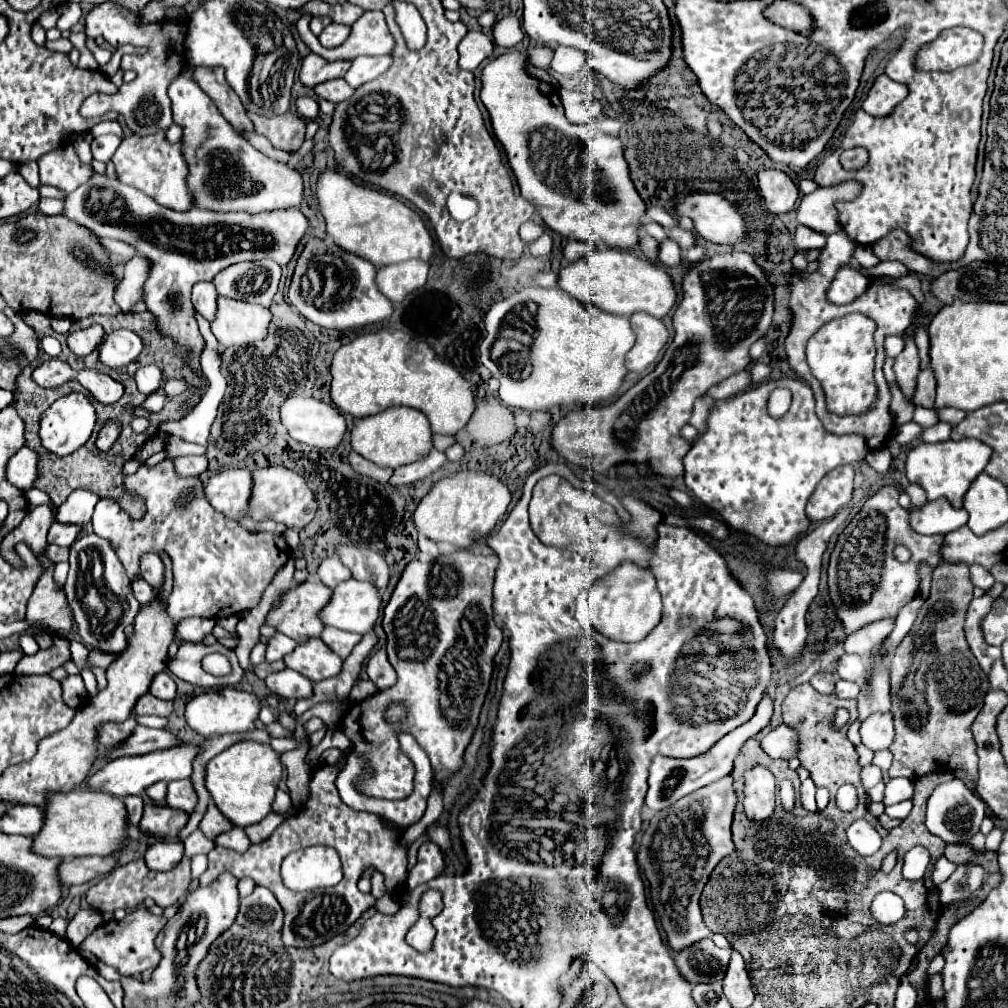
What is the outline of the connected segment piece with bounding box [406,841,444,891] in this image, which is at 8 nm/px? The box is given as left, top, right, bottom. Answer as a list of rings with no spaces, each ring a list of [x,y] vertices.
[[[426,841],[420,845],[418,851],[420,851],[420,857],[418,857],[416,867],[410,871],[406,879],[406,891],[412,891],[416,885],[430,881],[444,871],[444,857],[442,857],[440,847]]]

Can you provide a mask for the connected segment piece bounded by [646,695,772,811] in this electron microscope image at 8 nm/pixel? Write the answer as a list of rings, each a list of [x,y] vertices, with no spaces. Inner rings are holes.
[[[766,695],[766,697],[760,701],[760,705],[758,705],[756,715],[754,715],[748,723],[744,723],[744,725],[740,725],[738,729],[730,731],[726,737],[722,737],[722,739],[720,739],[710,751],[706,751],[704,755],[698,755],[698,757],[692,757],[692,759],[674,759],[674,757],[656,755],[656,757],[652,759],[652,767],[650,767],[652,777],[648,777],[650,789],[648,789],[648,795],[646,795],[646,805],[648,805],[652,811],[666,809],[666,807],[670,807],[674,801],[682,799],[684,795],[688,795],[688,793],[692,793],[692,791],[696,791],[696,789],[700,789],[700,787],[704,787],[704,785],[710,785],[710,783],[718,781],[718,779],[724,777],[724,775],[730,775],[732,763],[734,763],[736,755],[740,753],[744,741],[750,739],[750,737],[754,737],[756,733],[760,733],[760,731],[770,723],[770,717],[772,717],[772,699]]]

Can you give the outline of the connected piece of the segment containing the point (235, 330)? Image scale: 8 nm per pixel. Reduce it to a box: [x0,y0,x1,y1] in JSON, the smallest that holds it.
[212,297,272,347]

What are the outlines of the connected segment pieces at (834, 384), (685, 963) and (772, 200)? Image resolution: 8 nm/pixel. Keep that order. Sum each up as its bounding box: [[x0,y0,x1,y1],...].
[[806,313,876,415],[674,937,730,983],[758,169,798,215]]

